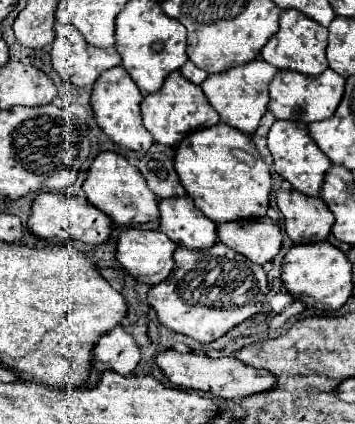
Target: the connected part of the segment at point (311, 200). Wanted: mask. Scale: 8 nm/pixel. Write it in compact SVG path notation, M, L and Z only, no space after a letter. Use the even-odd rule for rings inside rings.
M279 189L277 207L285 217L285 231L293 243L325 241L335 221L321 197L309 197L295 189Z

